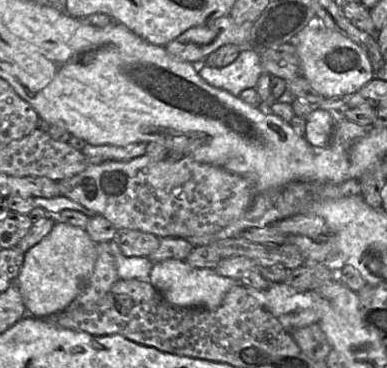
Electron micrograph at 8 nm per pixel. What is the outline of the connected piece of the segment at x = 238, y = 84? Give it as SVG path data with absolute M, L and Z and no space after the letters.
M252 49L241 50L237 58L224 67L202 66L199 75L208 84L223 89L234 96L247 88L253 88L265 70L260 54Z

